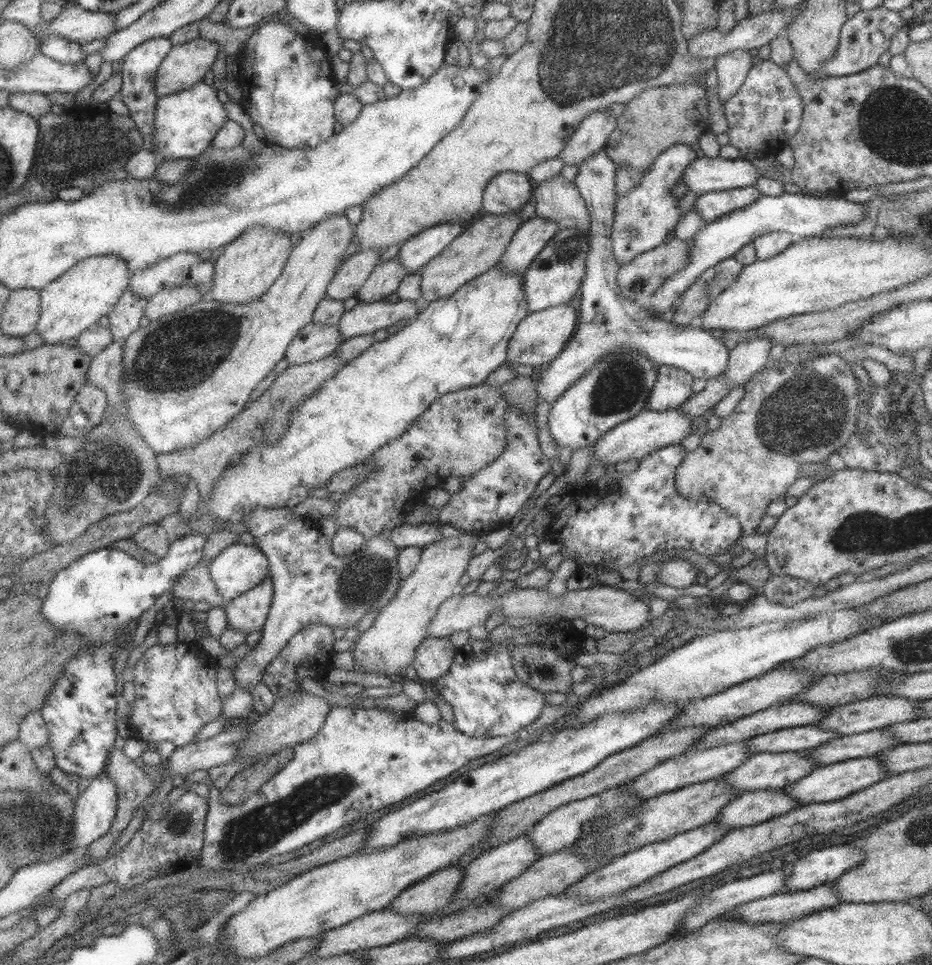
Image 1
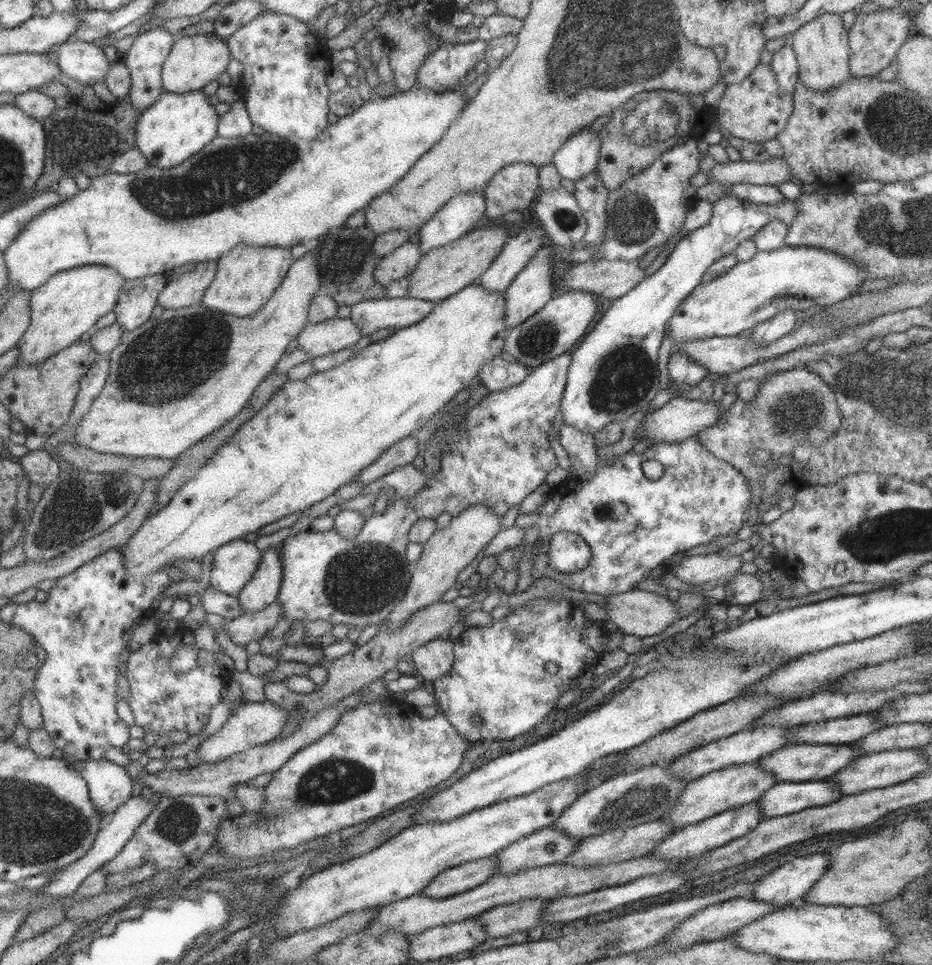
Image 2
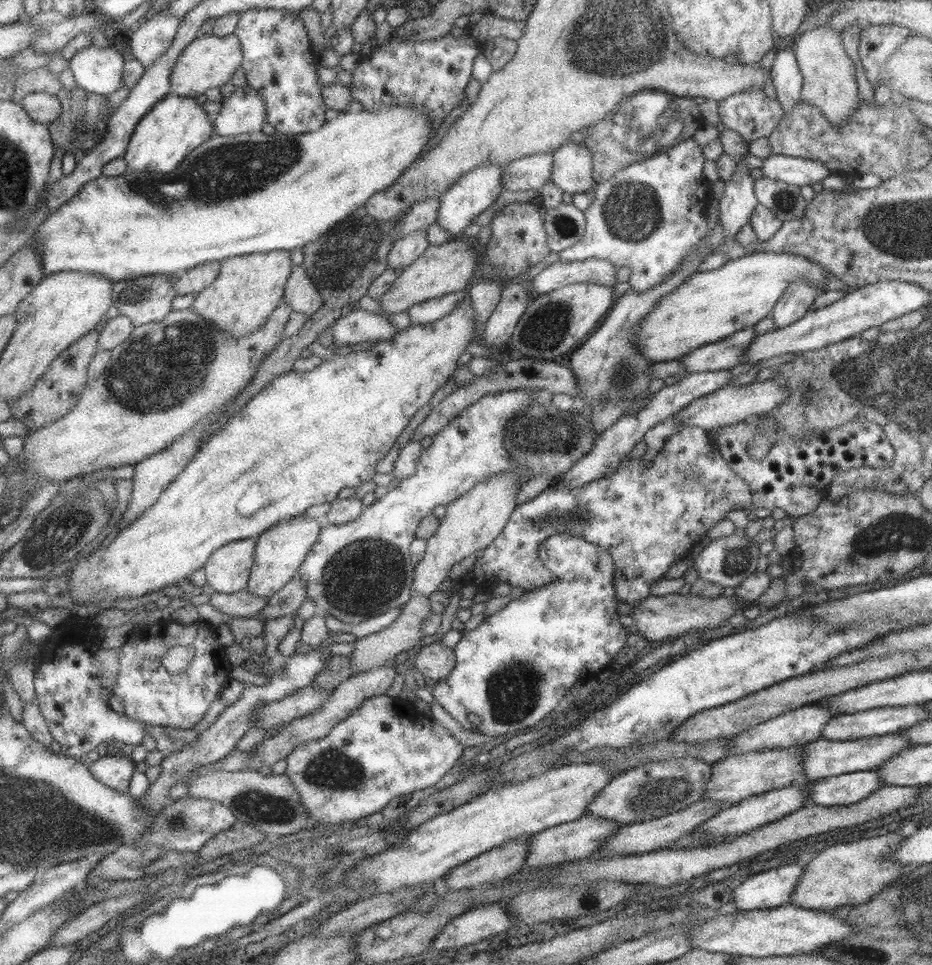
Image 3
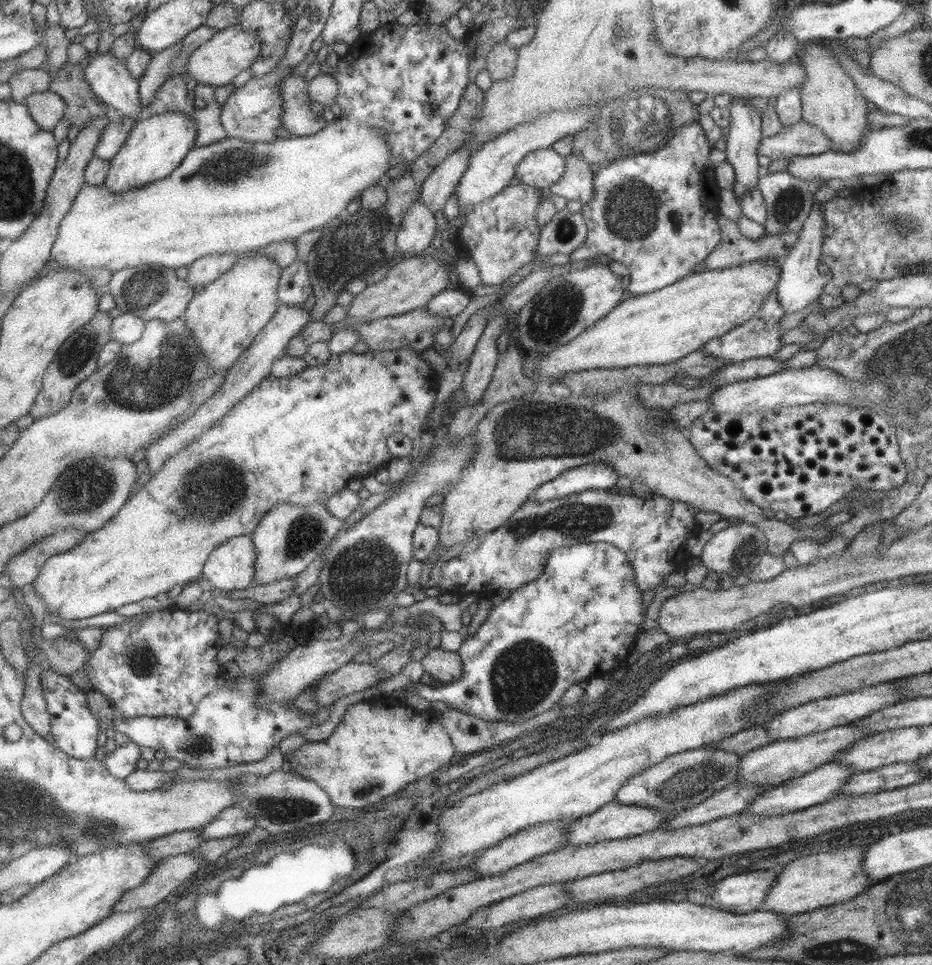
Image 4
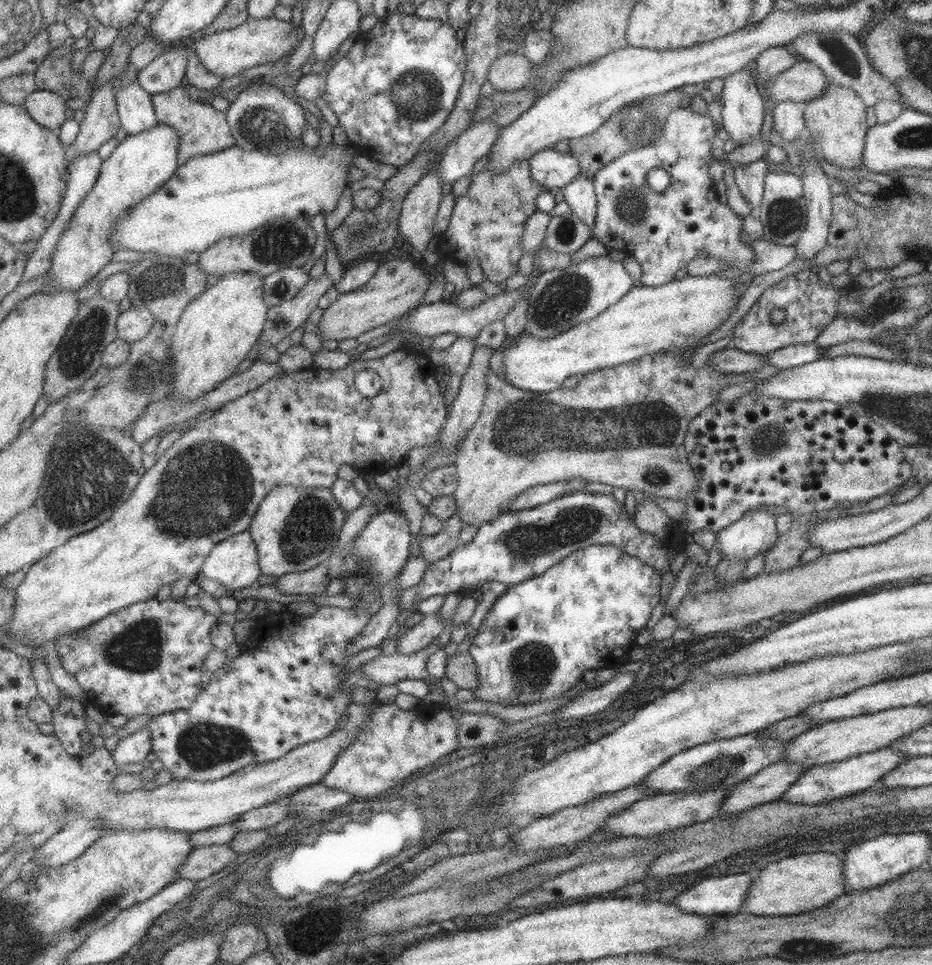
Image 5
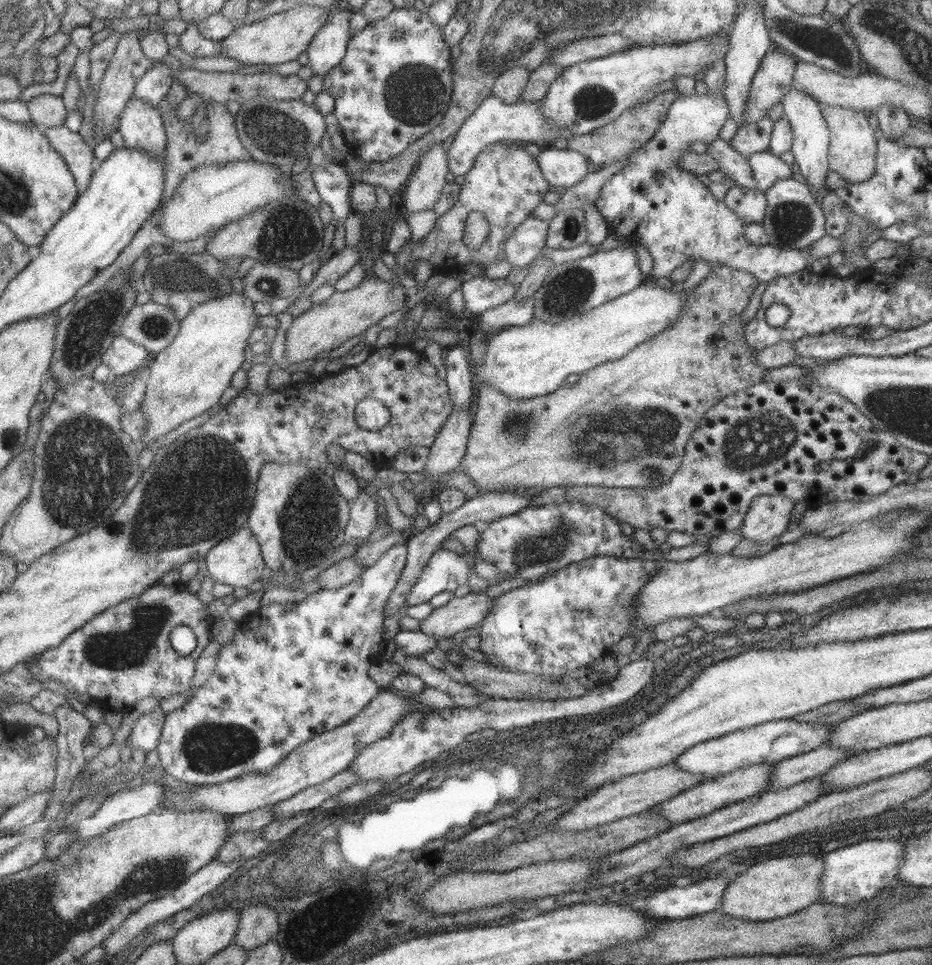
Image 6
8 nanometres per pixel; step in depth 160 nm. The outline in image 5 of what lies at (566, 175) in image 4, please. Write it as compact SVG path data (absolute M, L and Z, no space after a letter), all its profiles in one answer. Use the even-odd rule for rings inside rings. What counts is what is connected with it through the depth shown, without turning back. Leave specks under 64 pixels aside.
M579 172L571 182L561 188L561 192L570 212L591 228L596 215L596 196L592 179Z

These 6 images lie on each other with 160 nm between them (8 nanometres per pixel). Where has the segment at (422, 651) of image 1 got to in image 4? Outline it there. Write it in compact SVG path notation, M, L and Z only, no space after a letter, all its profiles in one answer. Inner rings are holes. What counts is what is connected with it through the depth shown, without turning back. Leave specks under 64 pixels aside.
M441 647L429 649L420 660L422 670L431 678L442 683L457 680L462 673L462 664L457 651L443 650Z

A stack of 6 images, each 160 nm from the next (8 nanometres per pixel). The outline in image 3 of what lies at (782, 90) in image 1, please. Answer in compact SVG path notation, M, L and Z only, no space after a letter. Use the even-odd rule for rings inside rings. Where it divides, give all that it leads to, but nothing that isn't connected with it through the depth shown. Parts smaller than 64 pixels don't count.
M751 87L717 102L724 128L737 132L747 143L767 138L784 115L779 101Z

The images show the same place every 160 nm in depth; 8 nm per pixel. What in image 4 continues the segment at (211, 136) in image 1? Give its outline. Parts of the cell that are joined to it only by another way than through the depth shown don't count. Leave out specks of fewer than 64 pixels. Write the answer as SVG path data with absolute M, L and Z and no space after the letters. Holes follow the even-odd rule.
M164 112L139 119L134 124L127 142L112 160L105 186L109 187L112 193L119 194L171 176L190 155L198 134L197 121L184 112Z

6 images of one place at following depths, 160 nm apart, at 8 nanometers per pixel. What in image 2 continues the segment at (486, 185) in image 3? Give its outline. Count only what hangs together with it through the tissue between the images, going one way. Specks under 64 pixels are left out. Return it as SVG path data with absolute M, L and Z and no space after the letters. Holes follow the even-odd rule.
M464 192L449 199L417 232L421 254L457 240L480 222L484 214L482 192Z

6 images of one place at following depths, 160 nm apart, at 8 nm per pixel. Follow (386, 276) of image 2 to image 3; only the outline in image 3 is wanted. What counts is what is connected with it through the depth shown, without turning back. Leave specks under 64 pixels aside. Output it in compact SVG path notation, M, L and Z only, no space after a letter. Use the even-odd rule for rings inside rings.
M418 230L392 242L386 261L386 266L399 274L408 264L411 264L427 247L425 230Z

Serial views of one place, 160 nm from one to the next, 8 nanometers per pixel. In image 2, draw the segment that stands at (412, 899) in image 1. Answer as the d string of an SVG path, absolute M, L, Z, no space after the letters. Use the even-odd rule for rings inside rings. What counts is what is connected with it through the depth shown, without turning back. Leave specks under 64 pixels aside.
M493 854L493 857L470 861L443 870L419 893L429 898L453 896L487 881L493 875L497 875L495 854Z

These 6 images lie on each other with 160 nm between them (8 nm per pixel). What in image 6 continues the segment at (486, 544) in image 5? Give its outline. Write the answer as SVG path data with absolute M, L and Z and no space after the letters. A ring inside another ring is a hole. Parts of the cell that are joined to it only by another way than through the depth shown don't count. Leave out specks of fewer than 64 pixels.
M582 502L528 506L515 514L502 516L478 530L476 554L509 578L533 580L541 574L558 571L568 564L593 555L641 558L645 551L633 536L623 535L619 521L601 507ZM437 549L432 553L427 564L412 584L404 607L428 602L431 596L439 592L452 592L467 581L469 572L473 571L473 558L466 551L460 555L455 551Z

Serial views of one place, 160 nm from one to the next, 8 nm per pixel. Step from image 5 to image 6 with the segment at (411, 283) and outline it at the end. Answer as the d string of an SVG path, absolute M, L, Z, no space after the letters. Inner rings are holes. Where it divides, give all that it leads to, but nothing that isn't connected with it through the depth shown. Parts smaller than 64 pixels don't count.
M375 276L366 278L355 288L350 288L343 292L335 291L323 302L313 303L308 311L305 311L305 313L297 317L293 317L290 327L286 330L283 355L287 364L293 367L297 363L315 358L319 353L327 350L331 351L339 347L345 340L349 340L349 338L353 338L353 336L362 335L369 326L378 324L378 322L390 312L399 310L399 308L405 304L405 297L408 293L403 285L394 285Z

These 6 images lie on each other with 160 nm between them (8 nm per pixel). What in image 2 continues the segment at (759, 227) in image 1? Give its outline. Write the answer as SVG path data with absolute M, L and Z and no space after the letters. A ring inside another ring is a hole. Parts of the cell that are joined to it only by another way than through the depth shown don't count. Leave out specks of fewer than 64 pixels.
M721 196L712 203L712 215L707 224L689 231L677 245L661 267L651 275L646 276L627 294L611 300L608 309L593 325L581 343L578 343L570 353L571 363L567 370L567 379L562 393L559 414L563 425L567 425L581 433L595 434L609 423L626 422L635 412L644 411L651 399L659 392L659 370L657 368L657 351L663 340L668 320L676 306L700 284L703 273L713 261L732 253L743 240L749 240L768 222L780 220L789 226L798 214L796 202L783 201L778 205L755 204L741 201L732 196Z

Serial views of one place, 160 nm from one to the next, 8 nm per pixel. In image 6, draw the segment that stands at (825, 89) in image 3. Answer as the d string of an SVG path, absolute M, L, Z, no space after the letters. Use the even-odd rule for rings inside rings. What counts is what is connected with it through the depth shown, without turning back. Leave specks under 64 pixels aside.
M821 106L828 128L828 168L849 183L860 183L874 174L876 159L875 131L867 123L868 113L854 108Z

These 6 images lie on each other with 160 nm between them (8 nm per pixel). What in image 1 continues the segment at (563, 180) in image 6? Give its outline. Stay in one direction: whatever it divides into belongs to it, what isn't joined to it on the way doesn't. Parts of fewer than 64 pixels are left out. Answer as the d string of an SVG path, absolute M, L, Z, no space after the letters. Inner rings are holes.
M498 172L484 188L482 210L500 215L521 208L532 196L533 187L527 173Z

